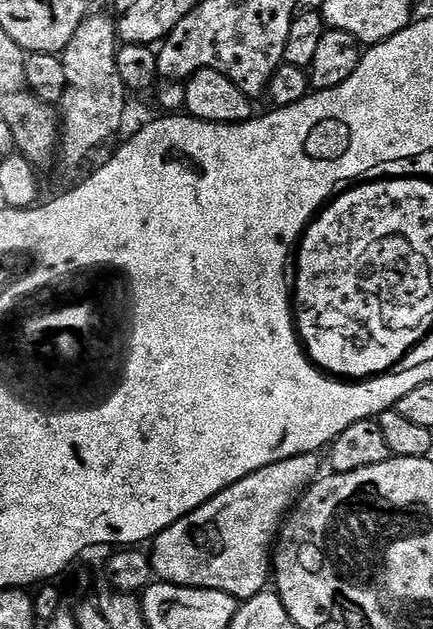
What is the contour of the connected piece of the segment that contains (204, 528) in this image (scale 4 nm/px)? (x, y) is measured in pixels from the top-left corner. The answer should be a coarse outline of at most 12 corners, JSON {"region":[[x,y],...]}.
{"region":[[274,462],[162,530],[155,579],[240,602],[265,591],[274,545],[320,479]]}

